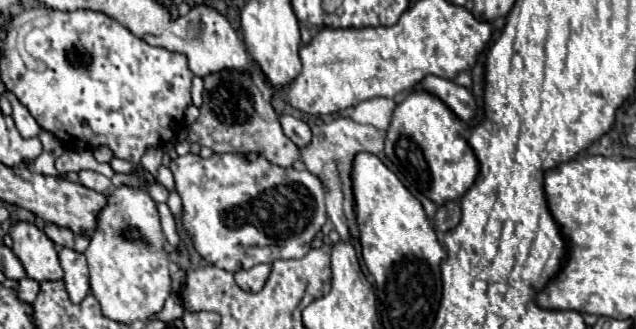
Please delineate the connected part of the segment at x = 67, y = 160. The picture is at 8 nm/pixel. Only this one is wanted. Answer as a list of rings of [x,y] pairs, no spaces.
[[[67,150],[63,156],[57,158],[55,168],[59,170],[59,174],[79,172],[79,170],[95,170],[95,172],[105,174],[107,178],[113,178],[111,164],[97,162],[95,156],[89,150]]]

